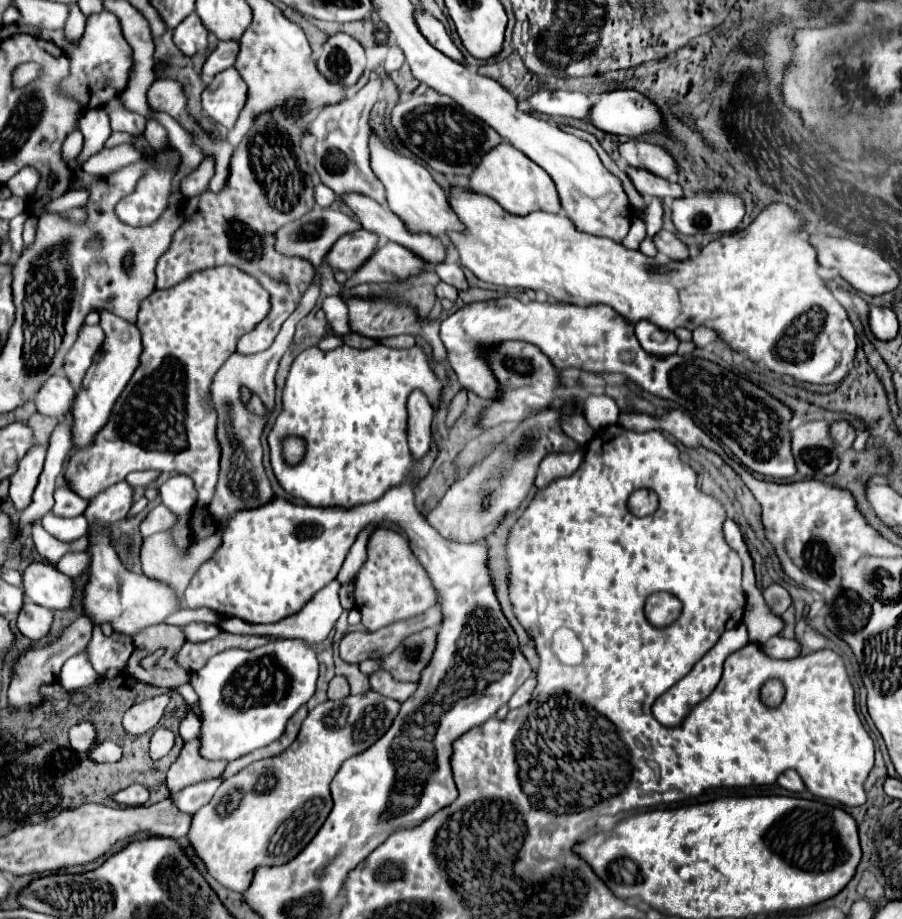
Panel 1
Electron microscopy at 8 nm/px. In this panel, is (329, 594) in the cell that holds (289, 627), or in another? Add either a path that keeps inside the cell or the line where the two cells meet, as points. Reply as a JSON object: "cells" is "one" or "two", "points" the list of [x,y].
{"cells":"one","points":[[320,622]]}

